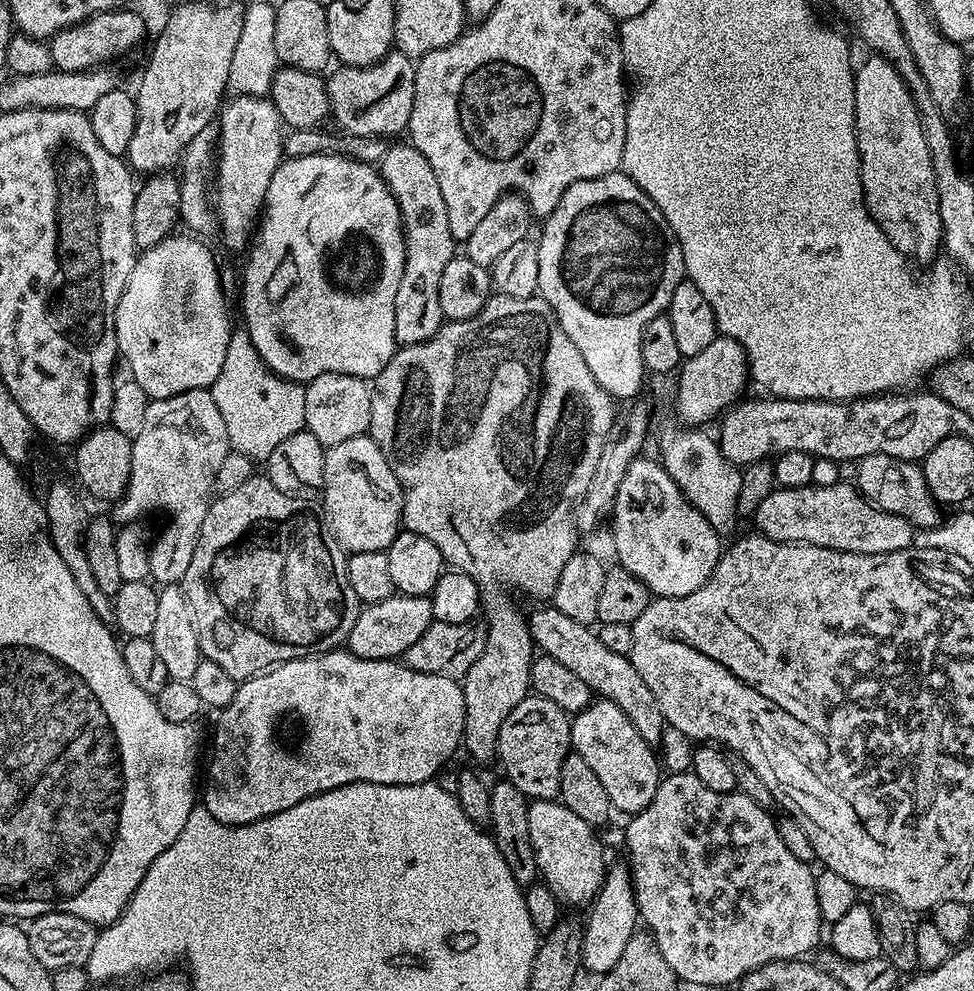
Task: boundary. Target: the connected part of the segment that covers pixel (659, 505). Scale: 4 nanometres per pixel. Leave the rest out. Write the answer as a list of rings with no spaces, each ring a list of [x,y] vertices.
[[[637,458],[630,462],[626,478],[622,478],[616,499],[612,501],[610,520],[612,516],[612,544],[620,559],[617,561],[619,567],[641,580],[653,597],[685,596],[698,590],[710,578],[714,566],[720,560],[722,540],[710,522],[706,522],[700,511],[680,493],[674,478],[670,478],[659,459],[644,459]]]

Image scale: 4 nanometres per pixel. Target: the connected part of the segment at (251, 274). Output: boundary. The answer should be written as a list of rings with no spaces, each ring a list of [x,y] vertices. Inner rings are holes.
[[[340,155],[285,159],[278,166],[278,170],[274,170],[274,178],[270,178],[270,190],[266,190],[258,227],[251,237],[247,252],[248,265],[244,268],[244,320],[242,324],[248,329],[258,354],[266,362],[269,370],[277,372],[286,380],[297,382],[307,382],[331,372],[374,378],[384,369],[386,362],[390,362],[390,358],[396,353],[398,347],[394,330],[394,298],[398,298],[398,285],[402,282],[402,274],[406,266],[406,242],[398,202],[373,165]]]

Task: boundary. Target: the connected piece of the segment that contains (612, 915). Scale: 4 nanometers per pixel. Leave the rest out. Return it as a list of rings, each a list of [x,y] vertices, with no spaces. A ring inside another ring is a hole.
[[[620,862],[607,869],[602,886],[592,899],[587,912],[588,921],[585,919],[582,924],[584,930],[584,945],[580,955],[582,968],[585,973],[603,974],[612,969],[618,958],[622,958],[626,942],[630,942],[630,938],[638,930],[640,911],[636,905],[636,890],[632,885],[632,873],[627,863]]]

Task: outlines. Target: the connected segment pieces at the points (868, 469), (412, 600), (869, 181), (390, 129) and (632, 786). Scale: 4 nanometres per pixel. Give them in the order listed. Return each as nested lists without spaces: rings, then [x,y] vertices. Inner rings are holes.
[[[870,454],[862,457],[855,468],[854,487],[875,508],[888,512],[891,516],[906,518],[906,522],[910,522],[916,530],[940,527],[942,508],[930,494],[923,467],[919,463],[894,458],[890,454]]]
[[[397,594],[386,598],[386,602],[361,607],[358,618],[348,635],[346,648],[347,651],[353,652],[358,658],[395,660],[403,657],[404,652],[410,650],[410,646],[414,646],[414,642],[418,642],[418,638],[422,638],[422,634],[426,634],[426,630],[432,622],[432,601],[428,596],[402,596]]]
[[[869,55],[864,65],[855,69],[854,118],[856,119],[856,145],[860,151],[860,186],[864,205],[874,222],[886,234],[886,238],[909,261],[937,259],[942,248],[944,231],[938,210],[938,186],[934,174],[934,162],[930,158],[930,146],[926,146],[926,134],[920,121],[916,100],[910,94],[908,83],[895,64],[883,56]]]
[[[391,51],[377,64],[367,64],[365,68],[337,67],[337,72],[327,77],[328,96],[332,100],[331,119],[337,120],[345,133],[350,135],[379,136],[391,138],[395,132],[403,133],[410,122],[410,110],[414,106],[414,74],[416,65],[406,54]]]
[[[593,699],[581,712],[571,717],[572,751],[586,758],[596,777],[602,781],[606,798],[617,813],[635,814],[646,810],[662,779],[662,764],[653,745],[647,744],[634,730],[634,722],[609,700]]]

